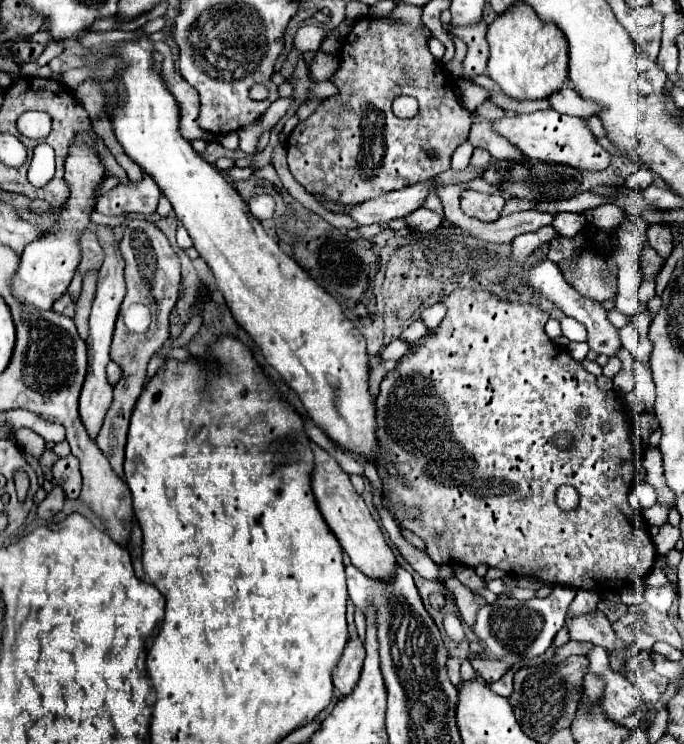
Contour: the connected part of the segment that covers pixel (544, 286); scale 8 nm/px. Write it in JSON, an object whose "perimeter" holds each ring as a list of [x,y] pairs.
{"perimeter":[[[544,259],[542,263],[530,267],[528,273],[526,273],[526,279],[528,279],[528,285],[530,285],[536,293],[540,293],[544,299],[552,301],[560,311],[564,311],[566,315],[574,317],[576,321],[580,321],[580,323],[586,327],[586,331],[588,331],[588,345],[590,345],[592,351],[604,353],[604,355],[616,355],[616,351],[618,351],[618,347],[620,347],[618,329],[608,323],[606,311],[602,309],[602,303],[590,301],[590,299],[582,297],[578,291],[570,289],[570,285],[564,281],[562,273],[558,273],[558,267],[556,267],[552,261],[548,261],[548,259]]]}

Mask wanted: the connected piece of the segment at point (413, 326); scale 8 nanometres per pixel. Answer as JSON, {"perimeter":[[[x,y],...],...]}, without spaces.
{"perimeter":[[[418,317],[416,321],[412,321],[412,323],[404,329],[402,339],[406,339],[406,343],[410,343],[410,341],[418,341],[418,339],[424,337],[426,333],[428,333],[428,327],[426,327],[426,323]]]}

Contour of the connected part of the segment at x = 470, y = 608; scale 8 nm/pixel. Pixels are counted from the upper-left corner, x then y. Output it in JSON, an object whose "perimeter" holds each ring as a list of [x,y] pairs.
{"perimeter":[[[450,577],[446,583],[446,589],[452,591],[452,595],[456,597],[456,605],[460,609],[460,617],[464,619],[466,625],[472,625],[474,617],[476,617],[476,611],[478,611],[478,599],[476,599],[476,593],[472,593],[468,587],[464,587],[456,577]]]}

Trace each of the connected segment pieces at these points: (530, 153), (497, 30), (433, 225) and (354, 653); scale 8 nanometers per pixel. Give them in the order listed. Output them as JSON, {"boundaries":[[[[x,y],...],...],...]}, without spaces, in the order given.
{"boundaries":[[[[554,109],[536,111],[528,115],[514,115],[514,117],[502,117],[492,121],[492,129],[506,137],[510,145],[520,149],[526,157],[538,159],[538,161],[554,161],[562,165],[572,165],[578,169],[588,171],[602,171],[610,163],[610,155],[596,143],[596,137],[586,127],[584,119],[562,115]]],[[[526,3],[514,5],[514,9],[498,15],[486,33],[490,45],[490,59],[486,75],[500,85],[502,93],[516,101],[548,99],[562,89],[568,77],[568,45],[556,25],[542,23],[534,9]]],[[[420,207],[406,217],[406,223],[408,223],[408,227],[412,227],[416,231],[428,233],[428,231],[434,231],[442,225],[442,215],[436,211],[430,211],[426,207]]],[[[358,637],[350,639],[346,645],[346,651],[338,663],[338,669],[334,669],[334,687],[342,693],[348,695],[354,691],[358,679],[360,679],[360,671],[362,671],[362,663],[364,663],[364,645],[360,643]]]]}

